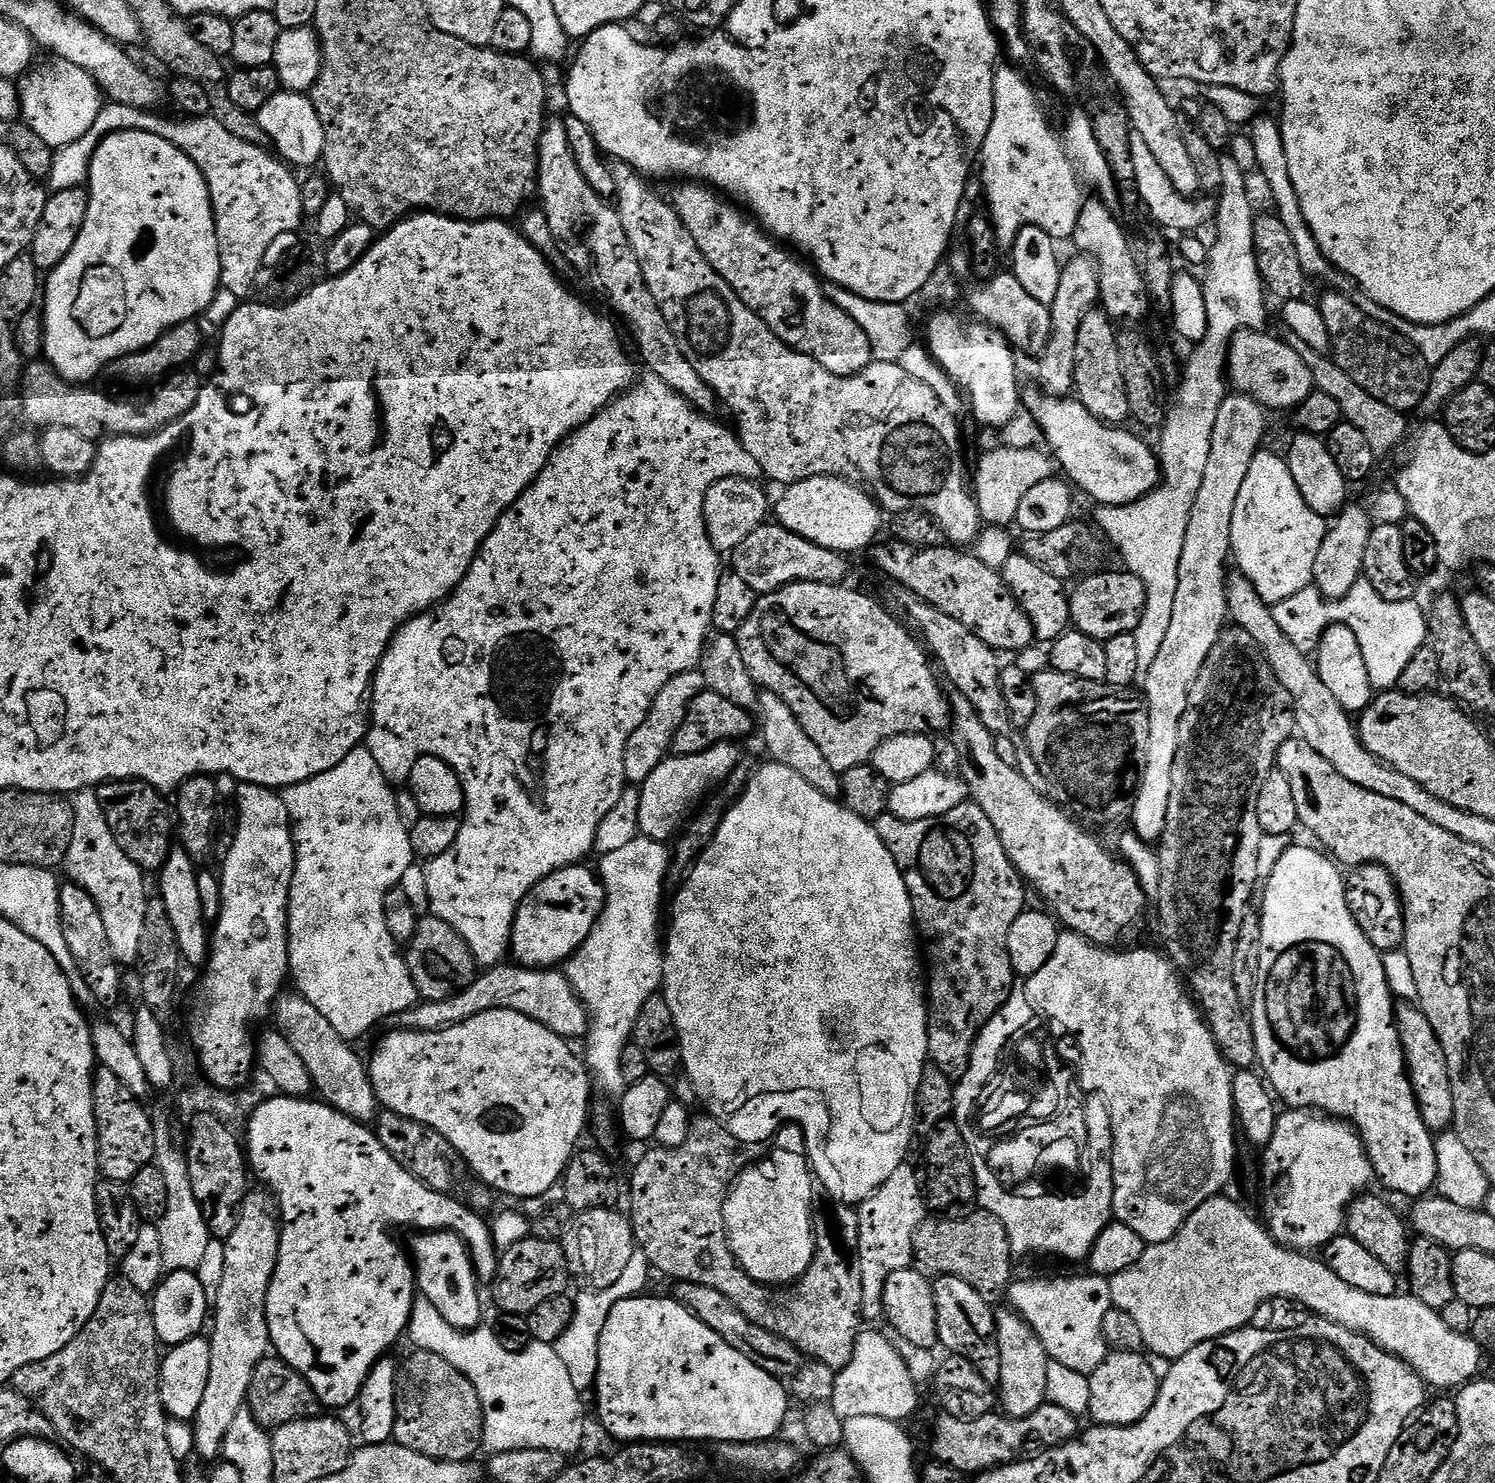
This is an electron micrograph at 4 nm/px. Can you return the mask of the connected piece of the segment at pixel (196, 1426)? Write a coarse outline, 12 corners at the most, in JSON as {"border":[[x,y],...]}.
{"border":[[249,1191],[224,1241],[210,1382],[192,1424],[215,1461],[270,1352],[280,1206]]}

